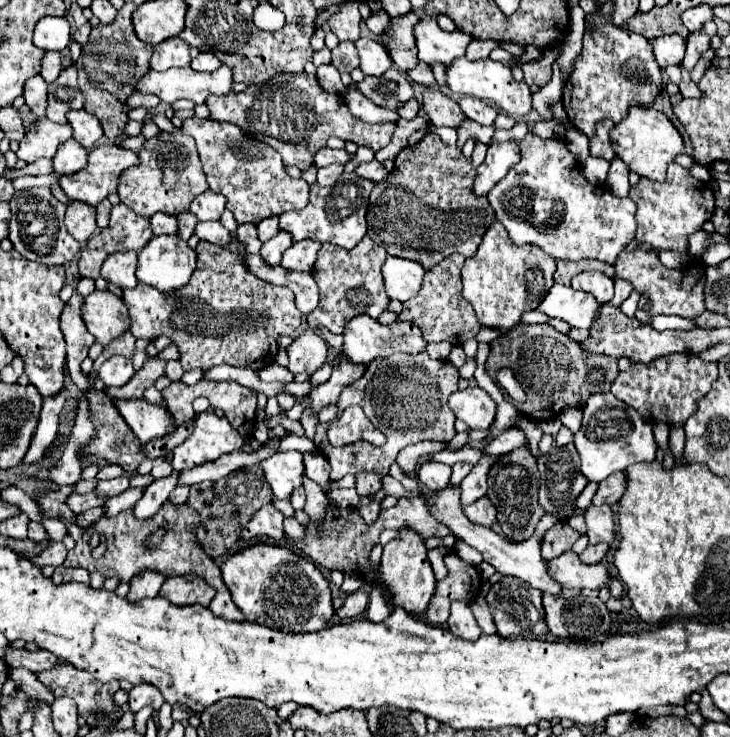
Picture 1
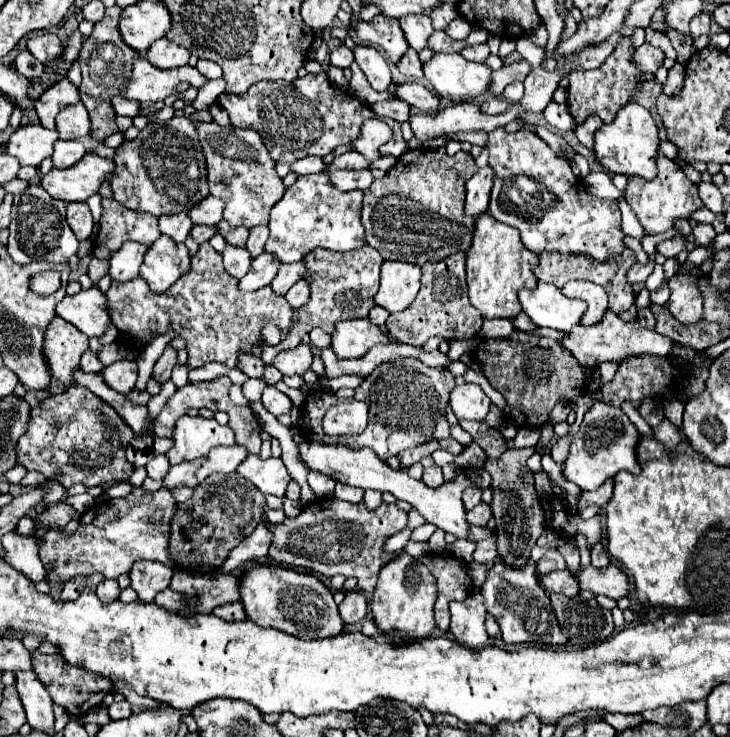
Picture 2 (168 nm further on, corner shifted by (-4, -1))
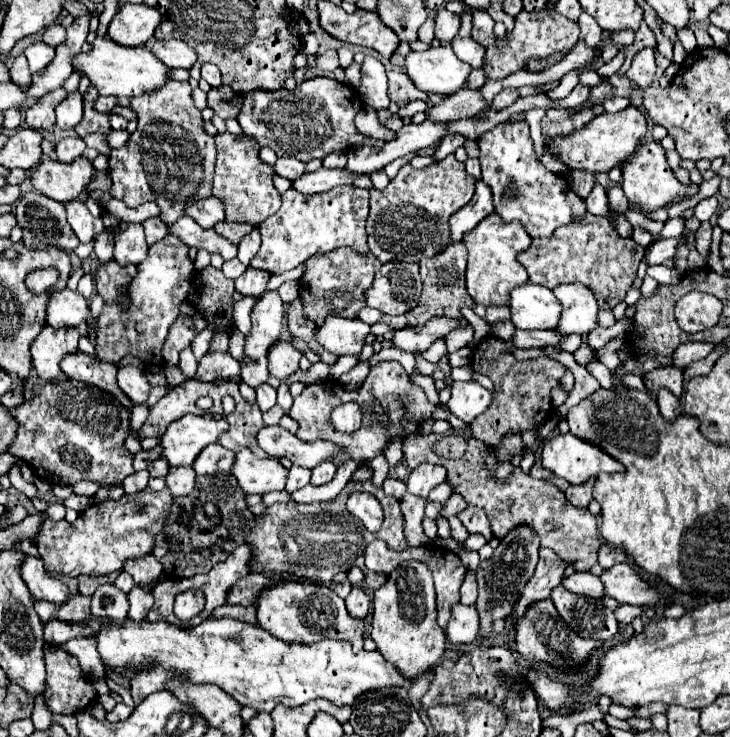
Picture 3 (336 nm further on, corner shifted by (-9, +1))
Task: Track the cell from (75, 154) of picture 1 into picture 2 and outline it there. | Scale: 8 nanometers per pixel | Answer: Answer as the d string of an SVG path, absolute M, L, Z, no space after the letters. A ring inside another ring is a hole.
M57 140L53 144L53 166L69 168L85 156L85 146L79 140Z

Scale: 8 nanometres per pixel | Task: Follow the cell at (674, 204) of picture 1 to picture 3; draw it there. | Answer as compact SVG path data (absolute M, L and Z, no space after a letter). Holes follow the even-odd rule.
M644 142L638 152L632 156L632 160L628 160L622 168L622 190L628 198L630 204L638 206L642 212L654 212L658 208L664 208L668 204L672 204L676 198L692 198L700 192L698 184L682 184L672 168L668 166L666 160L666 150L660 146L660 142Z

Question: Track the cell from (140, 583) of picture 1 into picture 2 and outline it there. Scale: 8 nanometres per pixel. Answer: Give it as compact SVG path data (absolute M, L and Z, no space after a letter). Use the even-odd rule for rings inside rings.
M149 560L135 562L129 572L131 588L139 594L141 602L153 602L155 594L169 586L171 576L173 570L169 566L161 562L149 562Z

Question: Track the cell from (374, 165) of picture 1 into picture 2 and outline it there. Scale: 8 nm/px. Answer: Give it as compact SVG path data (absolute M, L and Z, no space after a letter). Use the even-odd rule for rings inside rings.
M337 170L337 172L327 172L331 186L335 186L341 192L351 192L351 190L367 190L373 182L371 170Z

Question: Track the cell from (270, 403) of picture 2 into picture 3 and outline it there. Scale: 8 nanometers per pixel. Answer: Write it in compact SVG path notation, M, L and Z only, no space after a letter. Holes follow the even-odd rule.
M260 384L256 388L256 398L258 398L258 406L262 412L270 410L276 404L276 388L272 388L270 384Z

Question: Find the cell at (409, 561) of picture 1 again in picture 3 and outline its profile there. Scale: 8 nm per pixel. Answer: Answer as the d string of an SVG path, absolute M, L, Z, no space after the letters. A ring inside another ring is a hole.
M418 560L400 564L374 592L370 636L374 638L378 652L406 678L416 678L438 664L446 648L446 634L436 622L436 590L426 564L420 564Z

